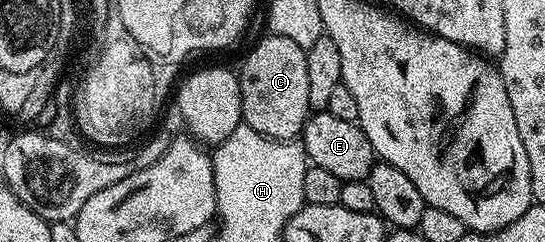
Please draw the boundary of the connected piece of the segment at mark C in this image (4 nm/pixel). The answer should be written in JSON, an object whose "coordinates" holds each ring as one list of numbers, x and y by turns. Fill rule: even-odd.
{"coordinates":[[266,32,253,45,253,50,245,57,245,62,239,68,241,79,241,98,243,99,243,111,241,119,244,124,253,128,259,135,270,137,272,141,288,141,302,136,305,122,311,116,309,107,309,92,307,91,307,55,306,49,299,47,293,37,287,35,275,35]]}

